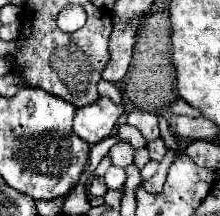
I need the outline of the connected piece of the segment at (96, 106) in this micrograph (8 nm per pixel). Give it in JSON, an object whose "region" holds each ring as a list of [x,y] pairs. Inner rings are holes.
{"region":[[[100,98],[94,104],[76,110],[74,132],[86,144],[94,146],[114,134],[116,122],[122,112],[124,112],[122,104],[114,104],[110,98]]]}

